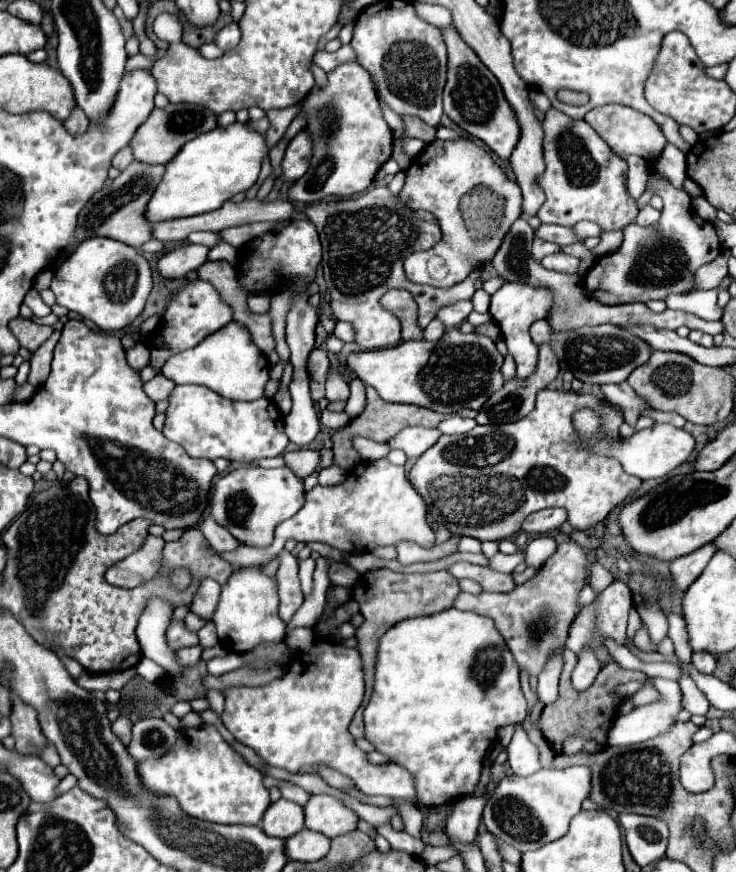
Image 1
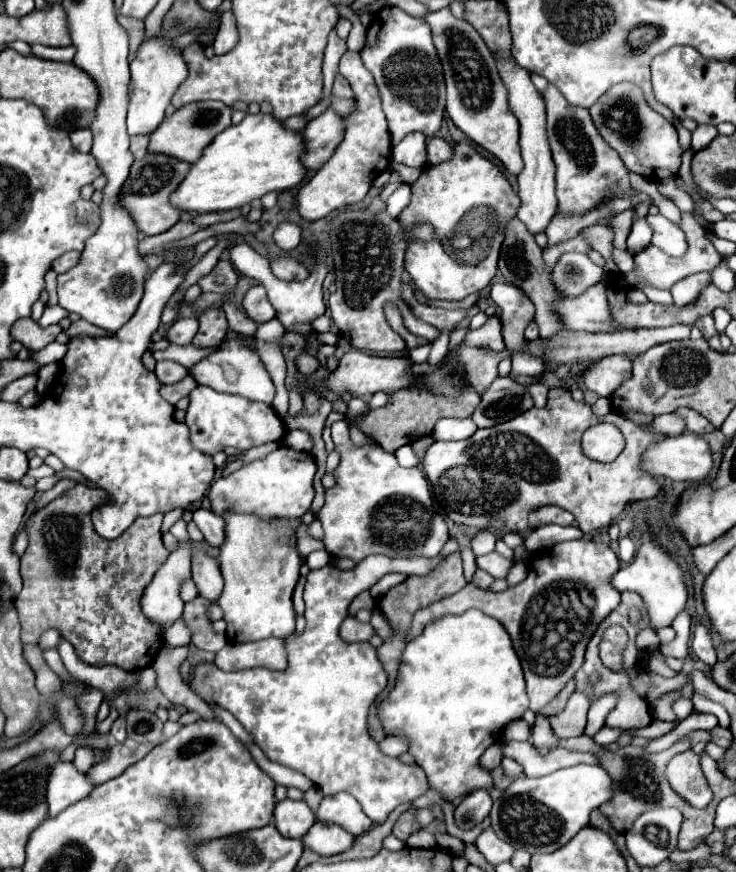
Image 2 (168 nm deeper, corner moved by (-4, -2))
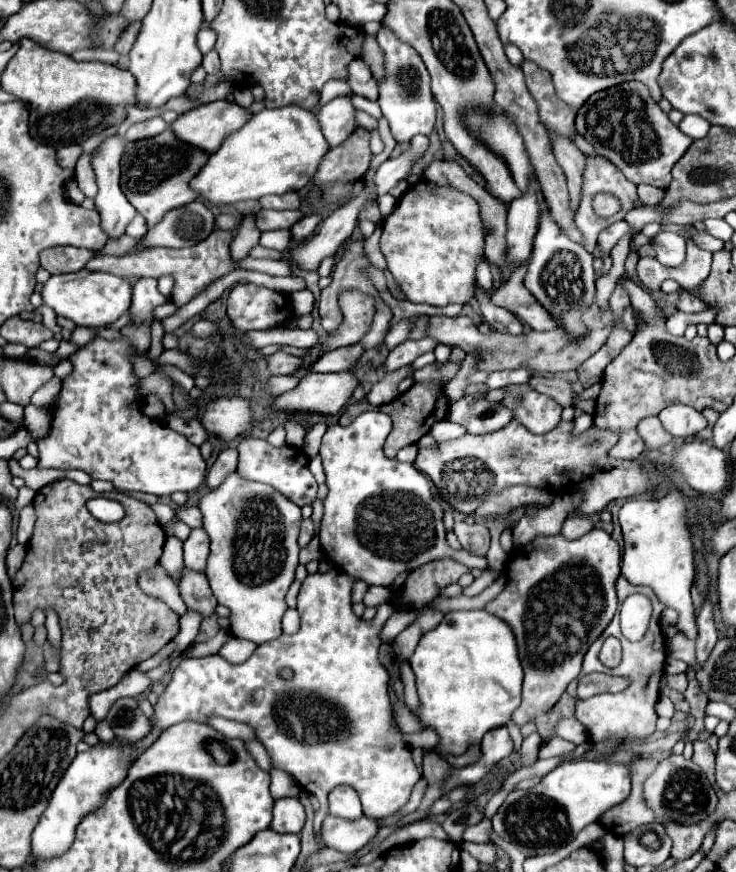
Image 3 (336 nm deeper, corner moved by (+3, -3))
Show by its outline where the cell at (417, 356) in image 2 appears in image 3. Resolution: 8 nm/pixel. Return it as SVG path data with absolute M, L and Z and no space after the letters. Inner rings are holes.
M425 337L425 339L409 339L409 341L397 345L387 355L387 361L383 363L383 367L387 371L395 371L395 369L399 369L403 365L411 365L419 355L427 353L429 349L435 349L435 345L437 345L437 341L429 339L429 337Z

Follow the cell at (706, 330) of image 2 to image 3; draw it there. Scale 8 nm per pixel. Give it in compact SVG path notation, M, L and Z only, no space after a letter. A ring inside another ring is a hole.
M683 295L679 299L679 311L685 311L685 313L699 313L699 311L705 311L707 305L695 297L689 297L689 295Z

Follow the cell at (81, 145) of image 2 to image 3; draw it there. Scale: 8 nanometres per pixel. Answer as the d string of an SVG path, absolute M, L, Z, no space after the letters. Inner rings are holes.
M65 145L63 149L57 151L57 161L59 165L63 167L75 167L77 159L83 155L83 149L81 145Z

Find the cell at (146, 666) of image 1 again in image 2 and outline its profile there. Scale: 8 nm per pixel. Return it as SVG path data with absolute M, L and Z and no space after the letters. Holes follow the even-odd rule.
M188 646L168 648L168 652L158 654L158 658L152 664L158 672L158 688L170 702L184 706L186 710L198 712L204 720L214 720L216 718L214 710L190 690L190 686L182 680L178 672L180 664L186 660L186 654L188 654Z

